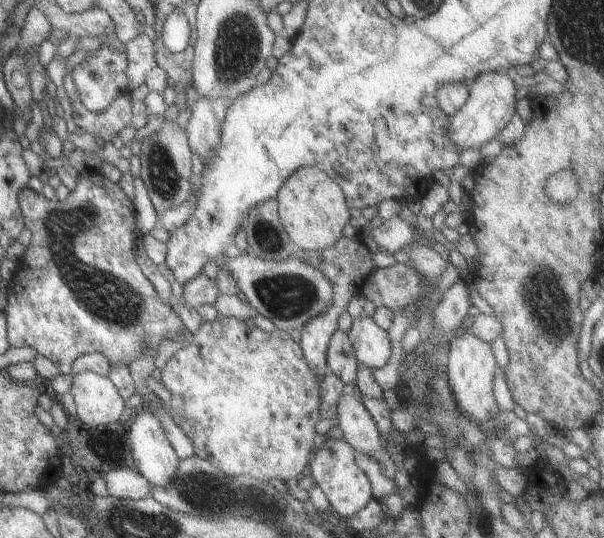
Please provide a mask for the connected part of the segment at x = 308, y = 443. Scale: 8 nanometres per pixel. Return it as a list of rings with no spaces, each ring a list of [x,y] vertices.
[[[215,316],[212,321],[201,322],[198,329],[190,335],[189,339],[182,343],[181,347],[175,351],[165,363],[165,368],[160,372],[159,380],[169,392],[167,409],[170,418],[182,429],[182,432],[191,440],[193,444],[193,454],[198,458],[205,459],[212,466],[221,470],[226,478],[235,476],[249,476],[253,479],[272,482],[281,479],[283,482],[293,483],[307,470],[308,457],[311,454],[313,444],[313,427],[319,417],[317,404],[319,403],[319,378],[316,372],[305,363],[298,343],[291,340],[289,332],[279,328],[273,331],[262,331],[251,323],[237,319],[236,317]]]

